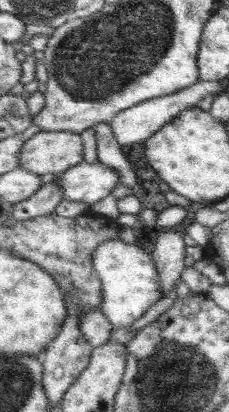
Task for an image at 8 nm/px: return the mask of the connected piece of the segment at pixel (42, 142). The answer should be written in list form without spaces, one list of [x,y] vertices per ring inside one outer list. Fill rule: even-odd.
[[[41,131],[33,134],[19,152],[19,167],[35,175],[62,174],[84,161],[79,133]]]

